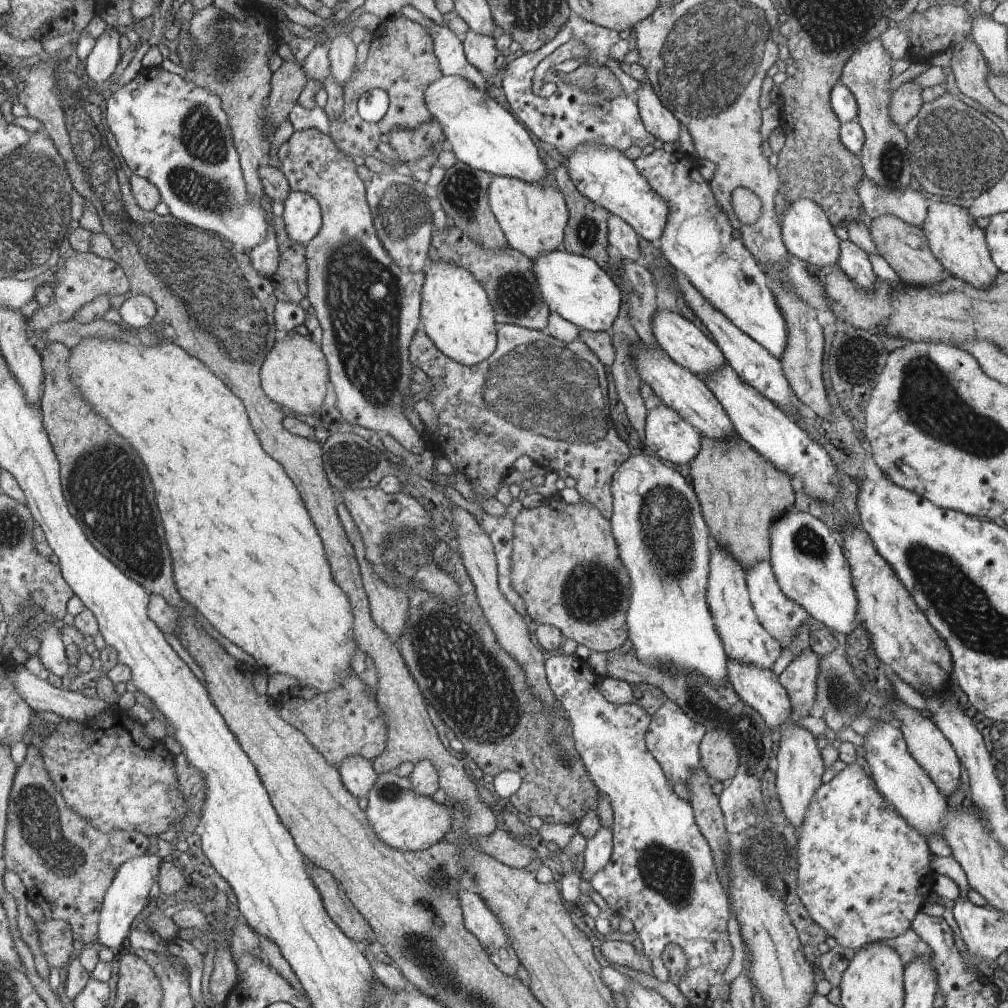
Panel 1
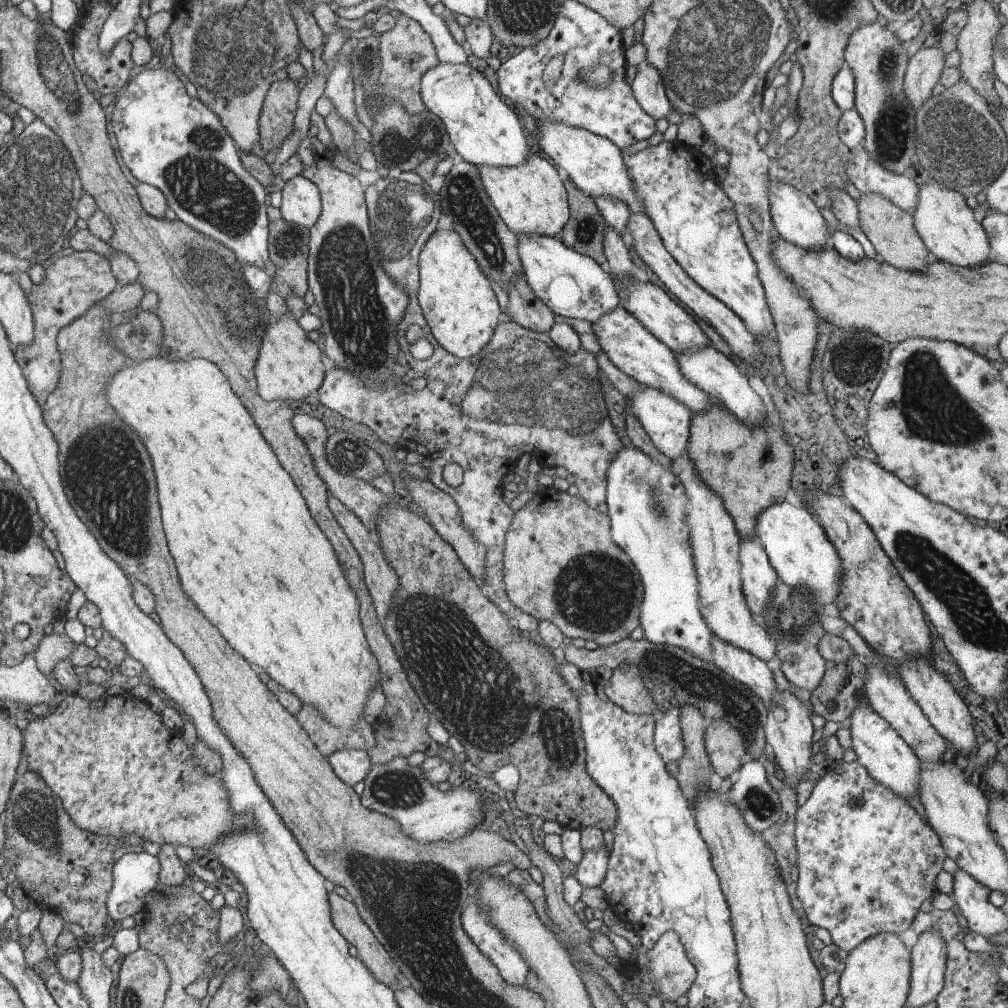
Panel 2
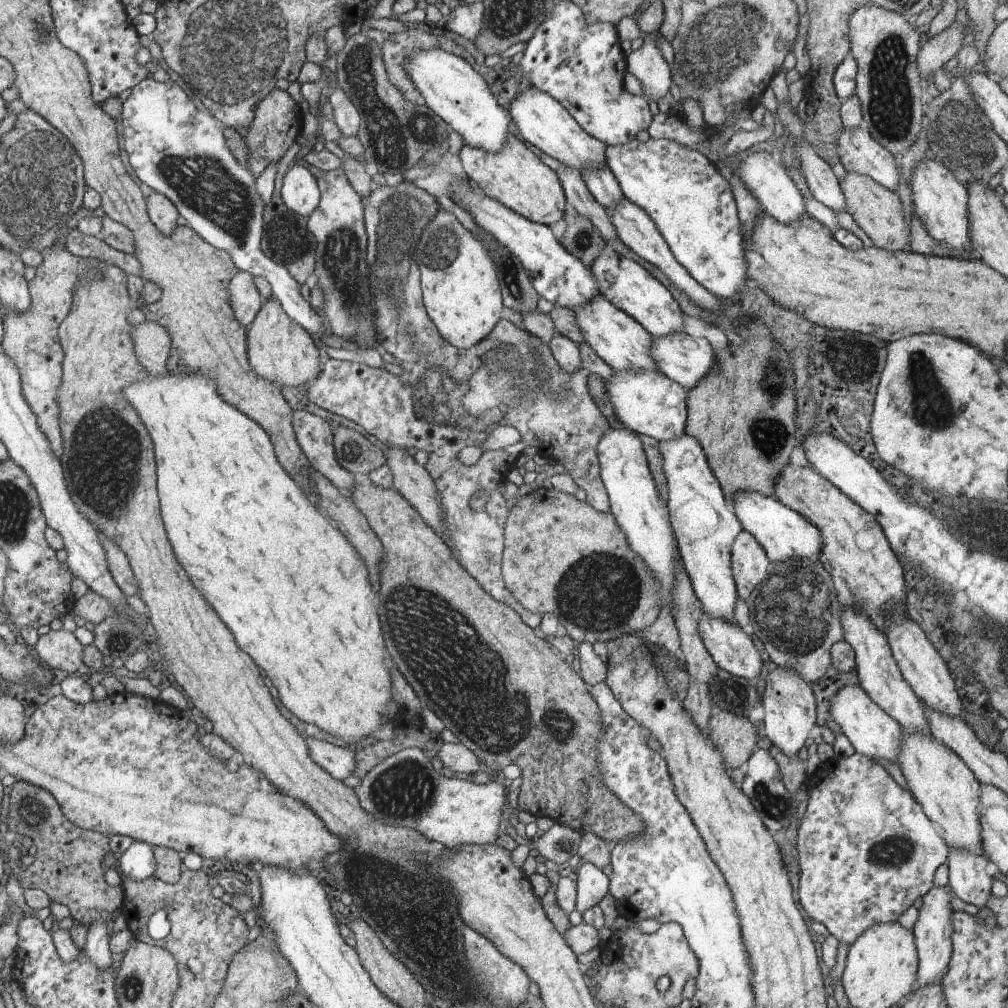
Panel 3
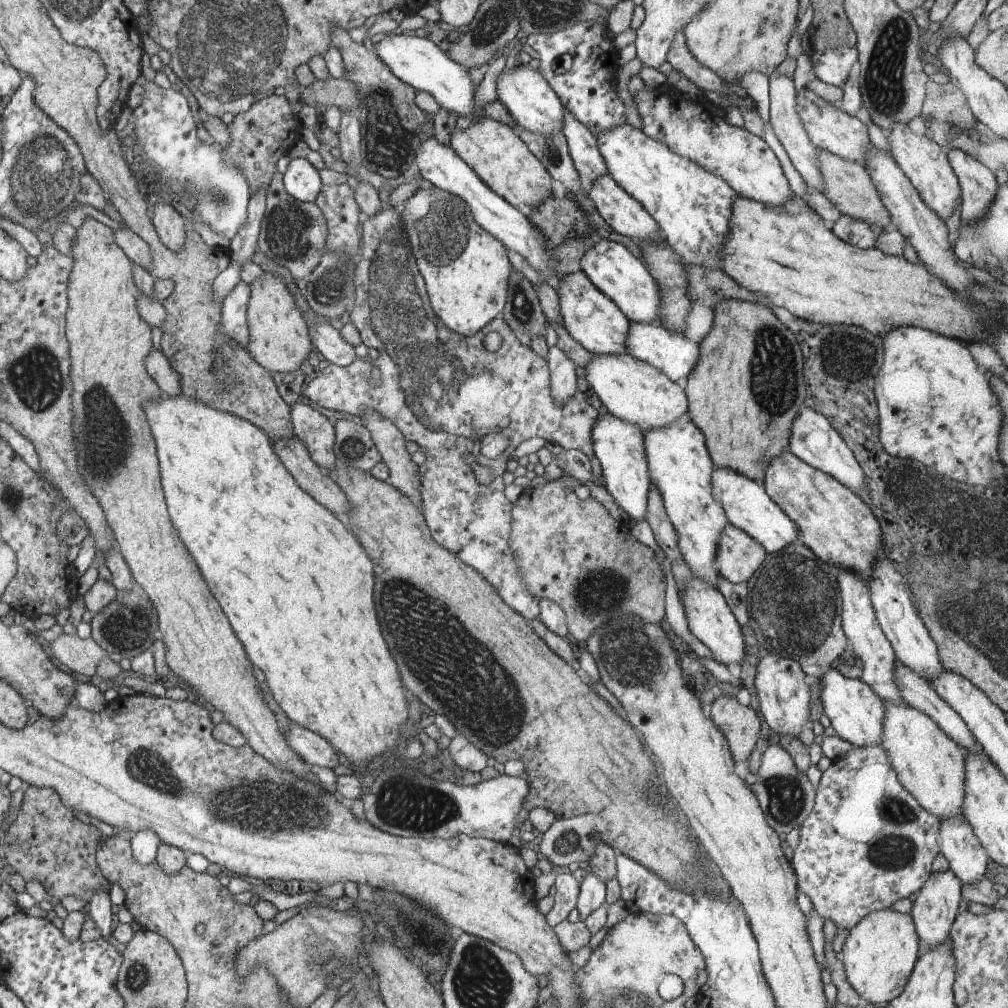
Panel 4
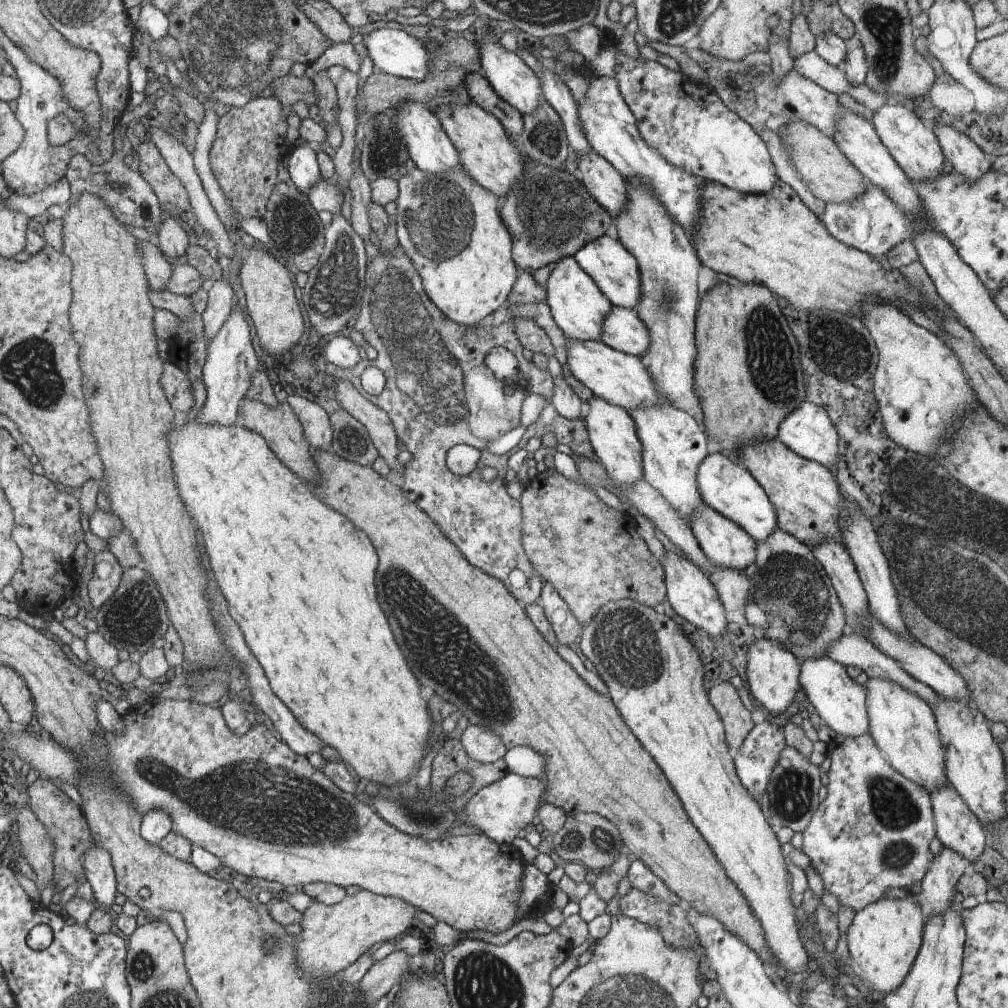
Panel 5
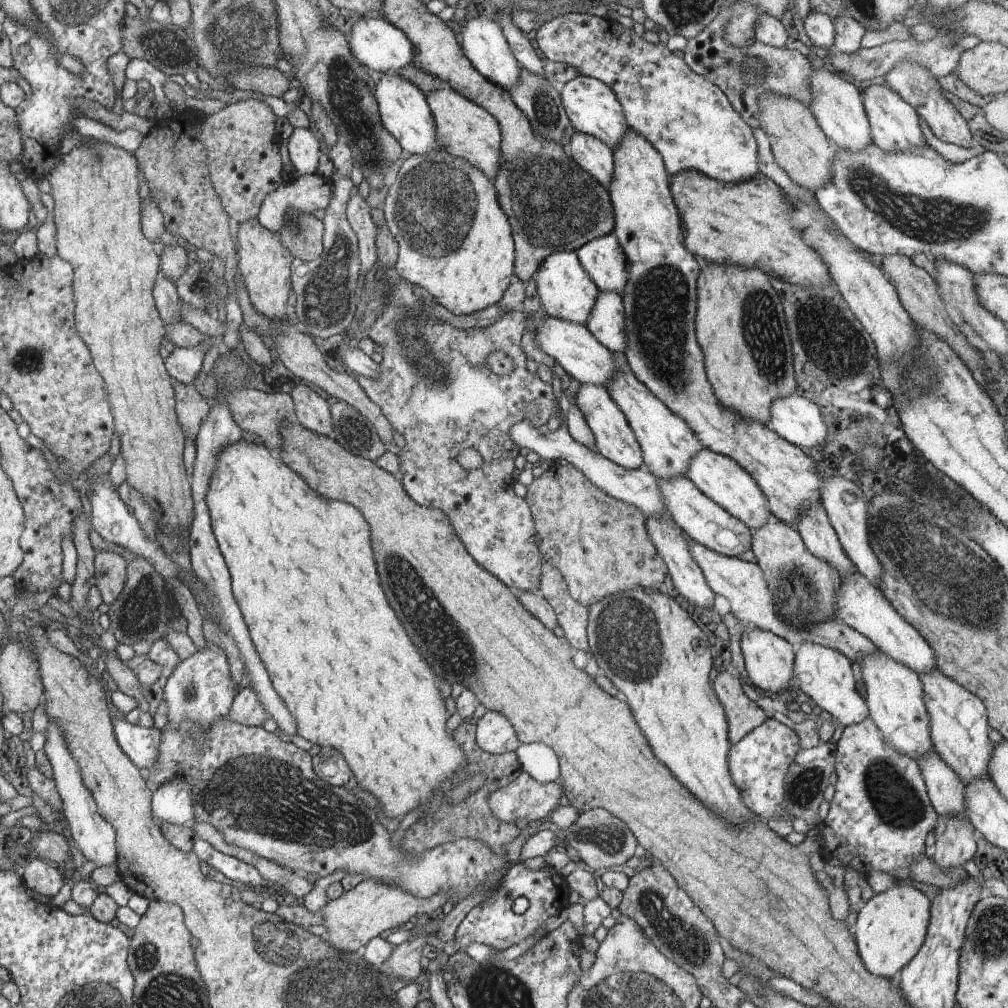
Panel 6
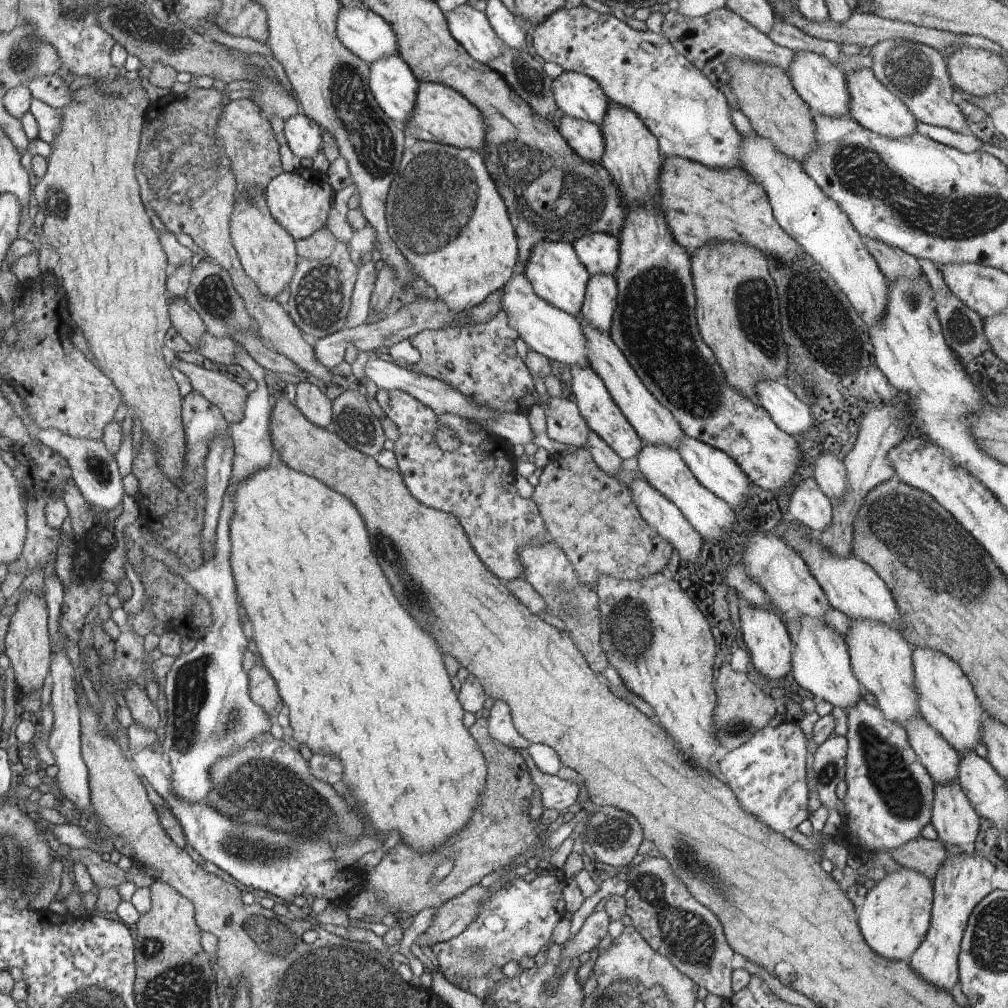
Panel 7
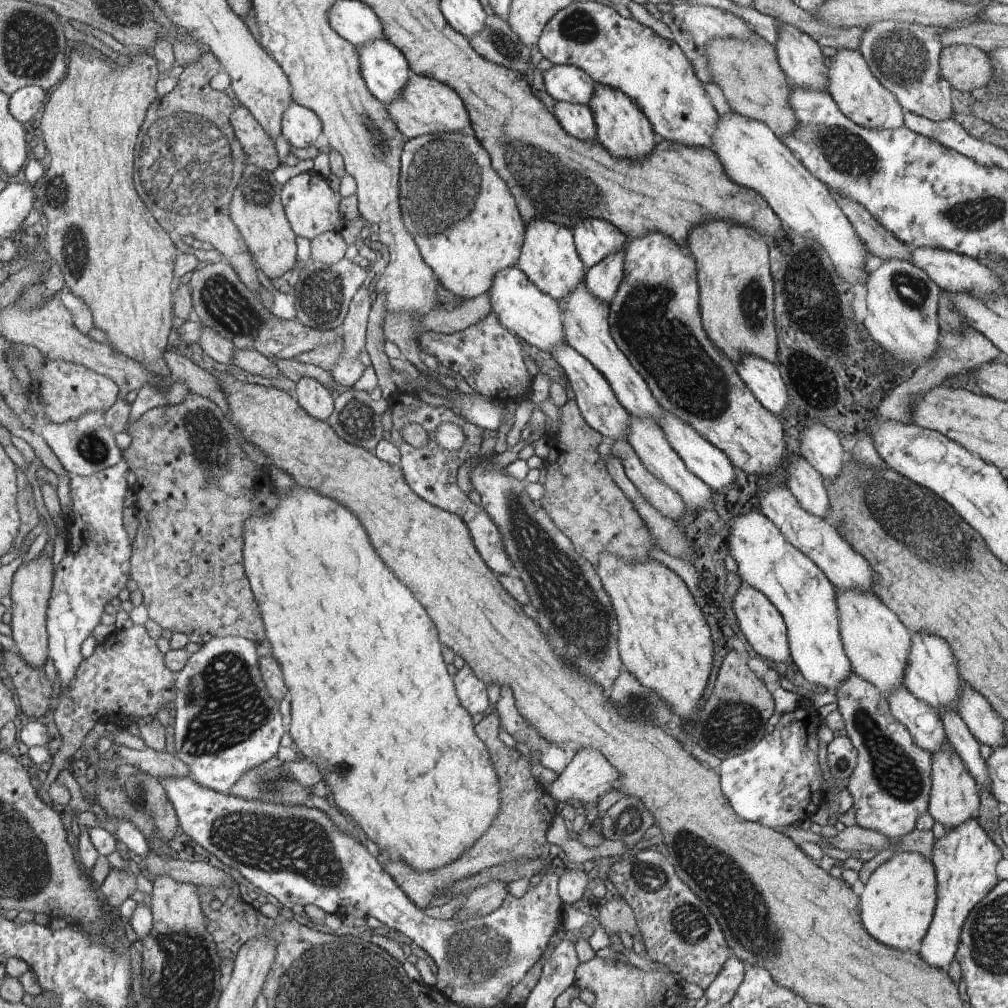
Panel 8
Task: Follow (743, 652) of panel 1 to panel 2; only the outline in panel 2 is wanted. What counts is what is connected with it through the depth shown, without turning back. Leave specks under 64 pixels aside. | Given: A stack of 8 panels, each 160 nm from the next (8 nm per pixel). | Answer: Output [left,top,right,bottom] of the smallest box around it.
[669,450,778,662]

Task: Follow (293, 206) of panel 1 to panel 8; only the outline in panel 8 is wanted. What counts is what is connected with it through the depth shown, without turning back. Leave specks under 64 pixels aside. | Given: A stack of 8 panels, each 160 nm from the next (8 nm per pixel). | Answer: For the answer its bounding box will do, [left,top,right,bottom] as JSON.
[282,101,323,148]

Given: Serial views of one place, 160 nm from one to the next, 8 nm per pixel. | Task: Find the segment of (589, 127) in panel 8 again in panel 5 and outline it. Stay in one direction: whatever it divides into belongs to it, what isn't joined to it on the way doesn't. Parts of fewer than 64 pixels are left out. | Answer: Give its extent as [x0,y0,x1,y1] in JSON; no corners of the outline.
[578,149,627,216]

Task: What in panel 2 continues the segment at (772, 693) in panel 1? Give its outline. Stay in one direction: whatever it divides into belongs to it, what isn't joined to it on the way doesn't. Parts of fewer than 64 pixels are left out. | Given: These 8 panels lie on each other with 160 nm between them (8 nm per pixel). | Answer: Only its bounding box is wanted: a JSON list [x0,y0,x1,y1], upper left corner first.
[710,635,777,706]

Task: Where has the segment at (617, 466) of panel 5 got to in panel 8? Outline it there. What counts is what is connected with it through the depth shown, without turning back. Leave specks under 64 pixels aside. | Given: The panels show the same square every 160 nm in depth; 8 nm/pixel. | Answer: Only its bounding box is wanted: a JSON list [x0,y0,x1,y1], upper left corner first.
[550,342,630,441]

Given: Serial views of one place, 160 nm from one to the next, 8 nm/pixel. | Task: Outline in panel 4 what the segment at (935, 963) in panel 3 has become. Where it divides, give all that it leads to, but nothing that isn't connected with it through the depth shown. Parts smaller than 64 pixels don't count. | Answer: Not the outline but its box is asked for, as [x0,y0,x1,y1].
[911,869,963,954]

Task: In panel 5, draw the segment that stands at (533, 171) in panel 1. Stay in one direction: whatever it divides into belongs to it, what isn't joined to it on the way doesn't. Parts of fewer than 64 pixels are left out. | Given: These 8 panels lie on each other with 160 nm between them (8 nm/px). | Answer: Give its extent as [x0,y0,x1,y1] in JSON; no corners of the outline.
[359,26,430,79]

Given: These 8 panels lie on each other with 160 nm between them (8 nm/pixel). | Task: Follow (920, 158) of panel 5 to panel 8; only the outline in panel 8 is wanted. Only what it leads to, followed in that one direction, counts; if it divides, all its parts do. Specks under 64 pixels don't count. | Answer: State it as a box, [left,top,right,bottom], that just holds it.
[827,49,905,129]

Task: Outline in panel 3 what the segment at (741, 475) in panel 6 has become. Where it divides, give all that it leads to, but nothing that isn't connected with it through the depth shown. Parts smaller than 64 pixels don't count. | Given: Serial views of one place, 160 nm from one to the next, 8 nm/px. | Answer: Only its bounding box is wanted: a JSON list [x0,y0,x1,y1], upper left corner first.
[731,492,822,563]

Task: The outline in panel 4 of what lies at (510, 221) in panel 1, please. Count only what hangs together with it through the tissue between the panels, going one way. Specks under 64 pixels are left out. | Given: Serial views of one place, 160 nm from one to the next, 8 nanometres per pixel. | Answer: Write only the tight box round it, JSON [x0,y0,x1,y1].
[450,117,552,207]

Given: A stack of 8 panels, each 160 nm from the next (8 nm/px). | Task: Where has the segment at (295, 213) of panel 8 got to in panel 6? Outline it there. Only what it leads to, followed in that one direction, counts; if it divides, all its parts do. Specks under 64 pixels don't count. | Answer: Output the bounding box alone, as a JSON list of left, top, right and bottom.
[257,175,332,234]

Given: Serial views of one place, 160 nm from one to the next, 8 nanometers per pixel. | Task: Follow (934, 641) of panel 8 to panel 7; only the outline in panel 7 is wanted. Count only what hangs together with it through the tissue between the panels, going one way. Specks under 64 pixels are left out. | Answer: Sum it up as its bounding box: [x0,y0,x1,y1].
[913,647,985,751]

